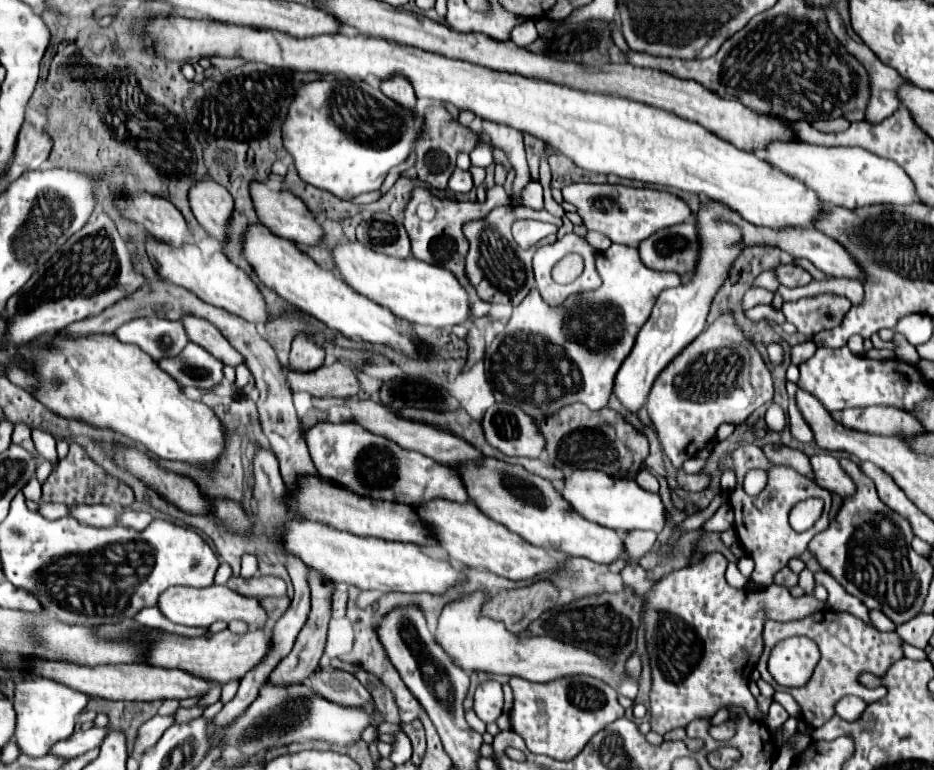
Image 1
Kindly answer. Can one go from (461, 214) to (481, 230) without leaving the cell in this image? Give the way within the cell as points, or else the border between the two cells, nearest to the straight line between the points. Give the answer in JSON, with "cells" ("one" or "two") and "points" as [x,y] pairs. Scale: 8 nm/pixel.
{"cells":"two","points":[[470,284],[464,273],[465,258],[470,244],[463,228],[468,223],[486,218],[489,212],[496,207],[508,206],[512,203]]}

